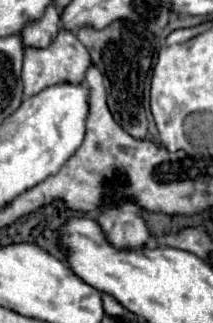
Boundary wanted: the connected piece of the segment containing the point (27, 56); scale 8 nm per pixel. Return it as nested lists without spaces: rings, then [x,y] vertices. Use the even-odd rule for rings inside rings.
[[[61,30],[57,34],[57,40],[53,40],[47,48],[25,48],[23,54],[23,86],[25,86],[25,96],[33,96],[37,92],[41,92],[47,86],[59,84],[59,82],[83,82],[85,78],[85,70],[91,64],[89,52],[87,48],[83,48],[83,44],[79,44],[79,40],[73,36],[73,32],[69,30]]]

